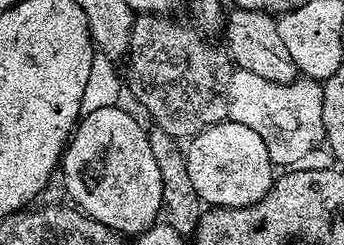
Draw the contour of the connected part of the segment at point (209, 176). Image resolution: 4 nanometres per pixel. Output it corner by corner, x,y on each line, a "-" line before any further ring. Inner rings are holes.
231,119
210,126
187,141
184,153
187,174
198,198
214,208
250,206
270,190
274,165
263,136

